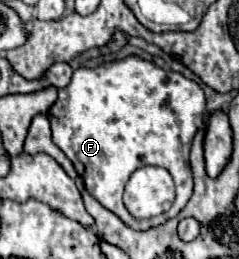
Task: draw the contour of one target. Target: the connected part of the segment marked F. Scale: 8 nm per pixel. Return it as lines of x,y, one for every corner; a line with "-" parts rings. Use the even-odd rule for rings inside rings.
138,56
74,70
70,84
58,92
58,100
46,112
52,124
54,144
72,160
86,190
134,230
150,230
164,224
190,200
192,170
188,156
194,134
198,128
204,128
204,114
206,98
194,80
174,70
162,70
154,62
-
126,182
128,210
122,202
-
130,214
134,218
130,218
-
136,218
150,220
138,222

